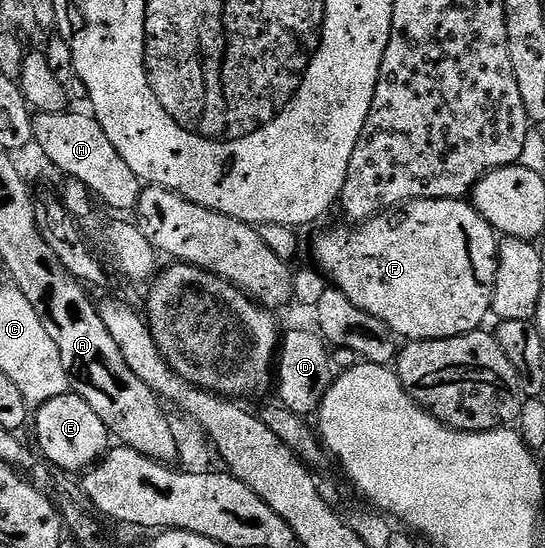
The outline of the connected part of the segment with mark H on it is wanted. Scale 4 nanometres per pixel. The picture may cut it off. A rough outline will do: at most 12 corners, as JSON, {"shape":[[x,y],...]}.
{"shape":[[37,113],[55,172],[114,211],[144,184],[93,114]]}

